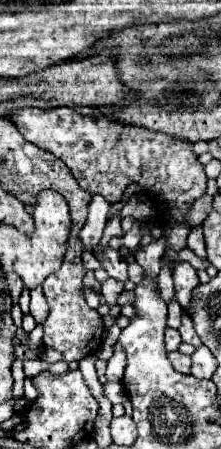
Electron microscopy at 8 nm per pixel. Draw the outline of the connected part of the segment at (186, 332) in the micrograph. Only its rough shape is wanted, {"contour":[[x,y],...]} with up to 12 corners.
{"contour":[[188,314],[182,318],[180,336],[182,342],[200,346],[192,318]]}

